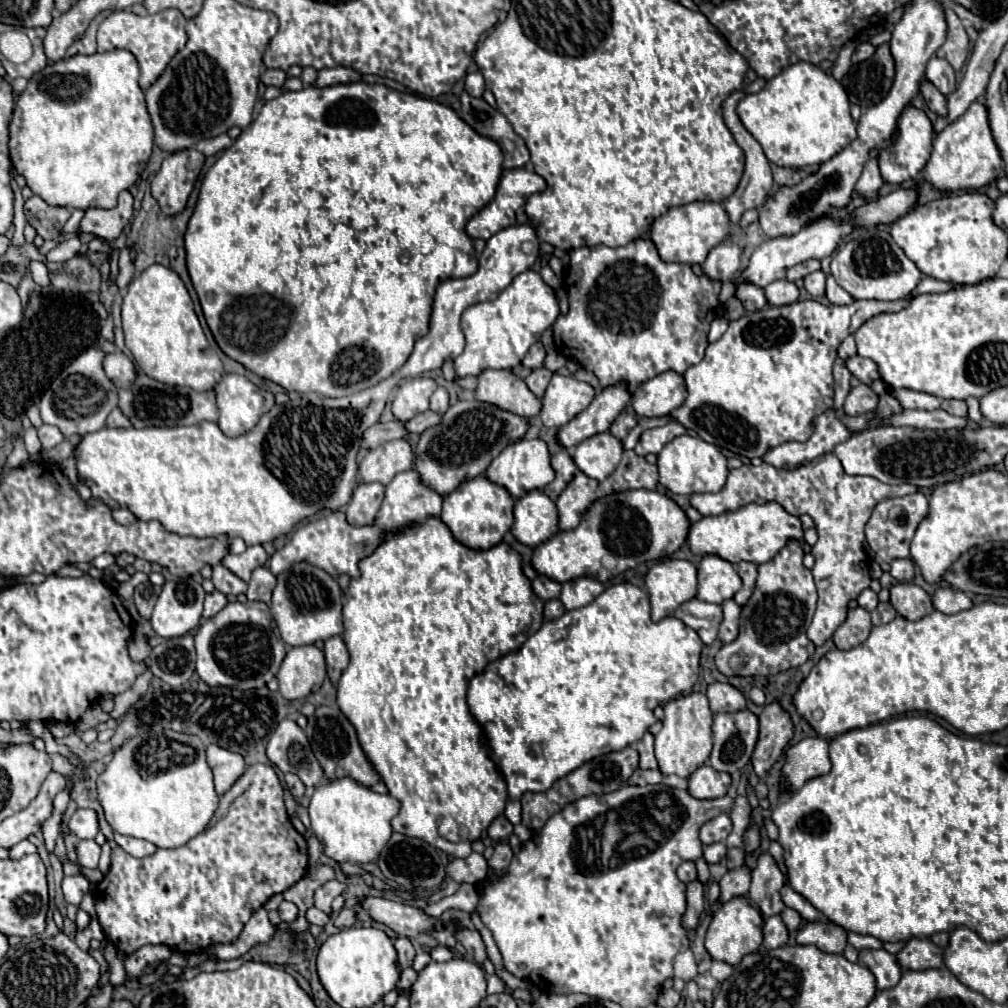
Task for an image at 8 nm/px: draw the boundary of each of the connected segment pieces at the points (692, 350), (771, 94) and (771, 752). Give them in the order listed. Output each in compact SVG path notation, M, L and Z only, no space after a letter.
M632 240L622 248L584 246L570 252L570 268L566 274L566 290L570 310L554 322L554 346L564 356L574 356L582 368L596 374L602 388L626 384L634 392L642 382L674 370L684 374L690 366L700 364L708 346L710 322L716 316L720 282L696 276L688 264L664 262L652 240Z
M810 62L784 68L760 92L744 96L736 112L746 130L762 144L766 158L784 168L822 164L858 136L842 84Z
M778 704L764 706L760 714L760 738L752 754L752 764L758 776L764 776L784 754L788 740L792 738L792 720Z

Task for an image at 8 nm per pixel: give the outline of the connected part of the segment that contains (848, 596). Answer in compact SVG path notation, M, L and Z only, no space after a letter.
M828 452L812 460L810 464L798 466L794 470L778 470L766 462L762 462L760 466L744 464L738 470L730 470L728 482L720 492L692 494L690 504L702 516L716 516L722 512L730 512L750 502L756 504L778 502L792 516L802 516L802 514L812 516L818 530L818 542L812 548L812 554L816 558L812 574L818 586L818 606L814 620L808 628L808 636L816 646L822 646L846 620L848 602L870 586L870 564L862 546L864 526L874 506L880 500L894 496L896 492L898 496L906 496L918 492L918 488L912 484L890 486L870 476L848 476L842 470L840 460L832 452Z

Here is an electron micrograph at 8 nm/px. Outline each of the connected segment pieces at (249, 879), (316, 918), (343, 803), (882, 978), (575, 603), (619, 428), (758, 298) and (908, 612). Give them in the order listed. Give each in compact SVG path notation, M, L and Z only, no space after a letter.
M252 764L236 784L220 796L208 828L188 844L174 850L156 850L146 858L132 858L122 848L112 848L108 874L96 886L94 902L100 926L122 954L132 954L146 944L164 944L182 954L194 954L214 944L230 944L238 938L250 916L264 902L296 884L308 870L306 838L292 826L284 808L284 790L268 764Z
M310 908L310 910L306 912L306 918L308 918L310 924L320 924L320 926L326 926L326 924L330 922L330 916L328 916L326 912L318 910L318 908Z
M346 778L346 780L334 780L334 782L318 786L310 798L308 812L310 812L310 820L312 820L312 828L316 832L316 838L322 842L326 856L330 856L336 862L370 864L370 862L378 860L382 848L386 846L386 840L390 840L390 834L392 834L390 822L400 812L400 802L388 794L376 794L376 792L356 784L354 780Z
M862 950L860 960L864 964L864 956L872 958L874 964L870 964L870 972L876 976L878 990L894 988L902 978L902 966L894 954L888 954L886 950Z
M576 578L576 580L570 580L570 582L562 584L560 602L564 604L566 610L574 610L574 608L582 608L582 606L590 604L602 592L604 592L604 586L598 580Z
M622 412L610 426L610 434L616 436L618 440L624 440L628 436L628 432L638 424L636 416L634 414L628 414L628 412Z
M740 284L738 286L738 298L742 300L748 314L762 310L768 304L766 298L764 298L764 290L754 286L754 284Z
M894 584L890 590L890 604L906 620L920 620L922 616L934 612L932 596L916 584Z

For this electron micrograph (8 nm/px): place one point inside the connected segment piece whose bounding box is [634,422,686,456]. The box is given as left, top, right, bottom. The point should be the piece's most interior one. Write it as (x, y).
(653, 440)

